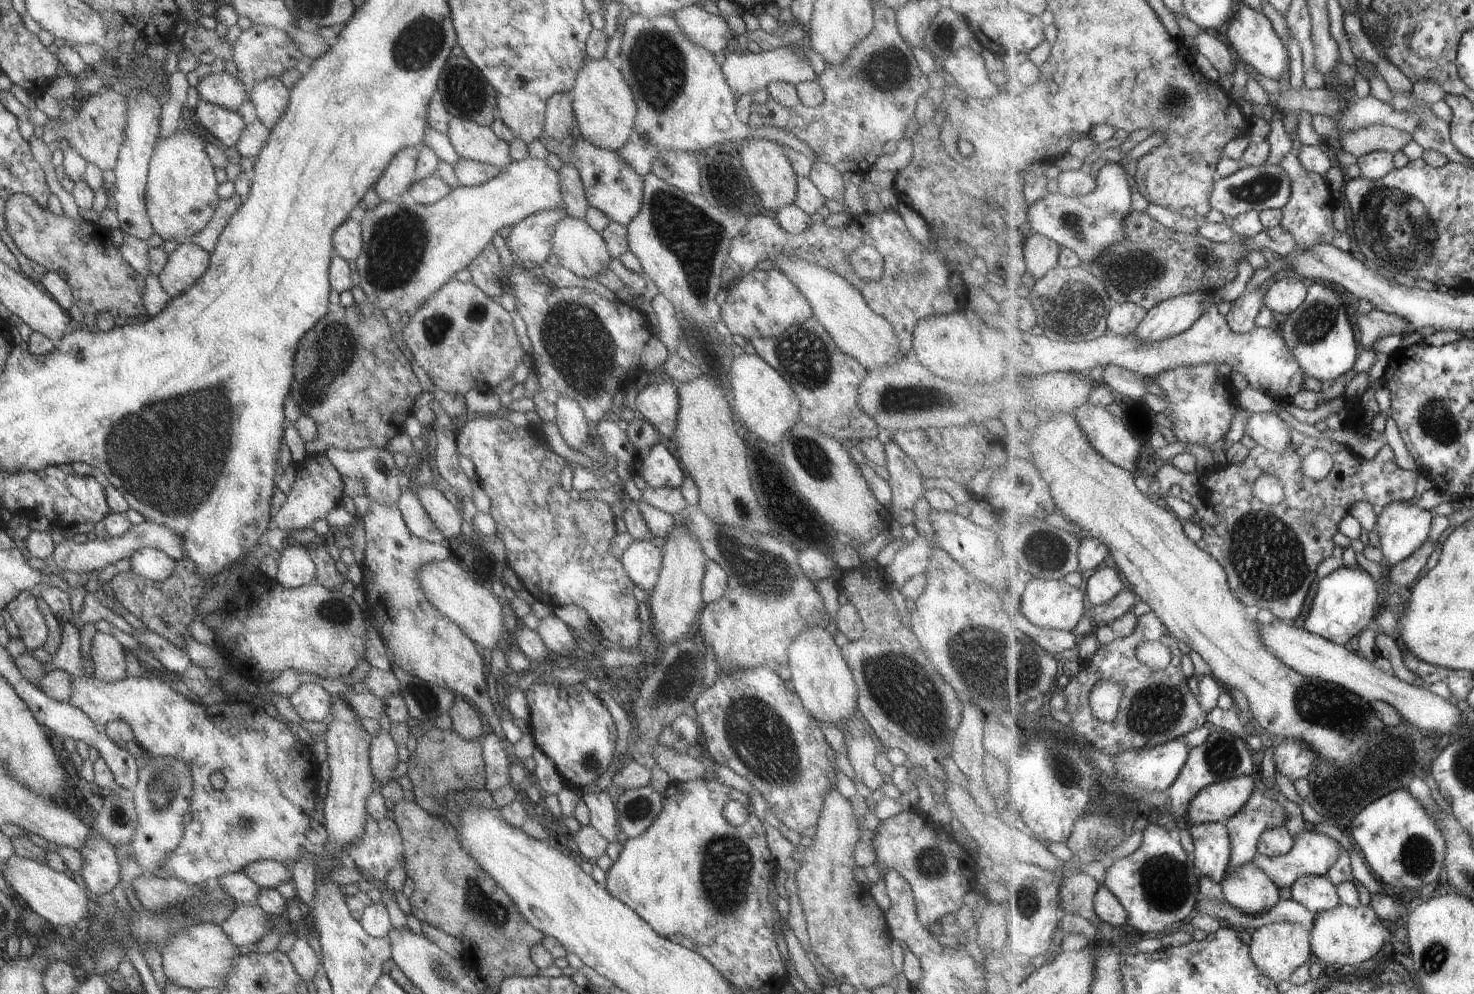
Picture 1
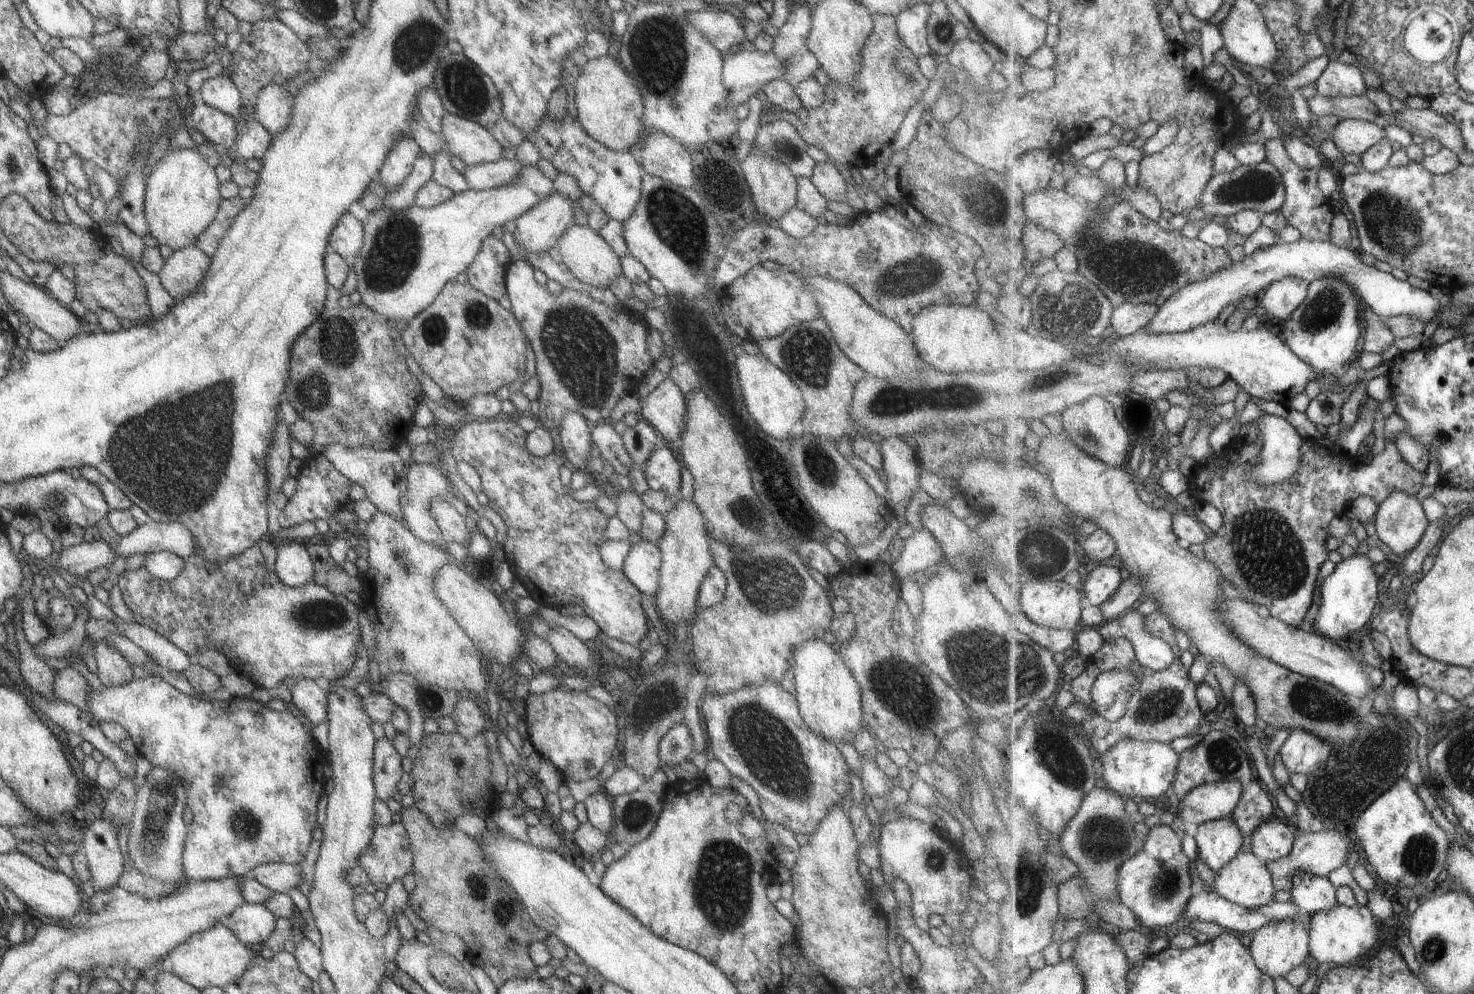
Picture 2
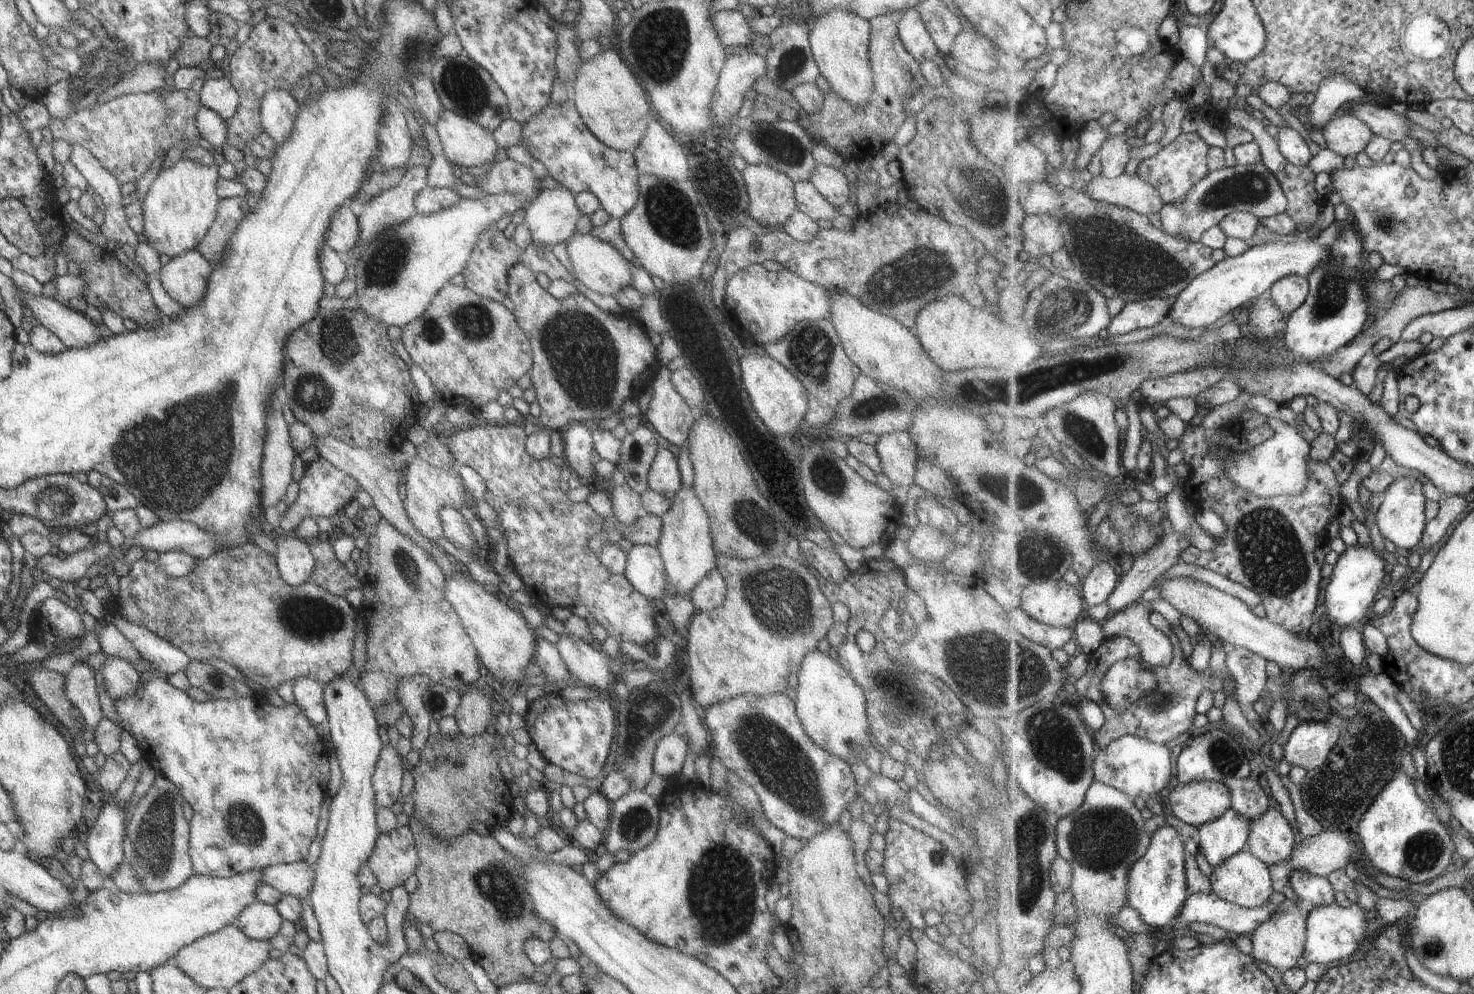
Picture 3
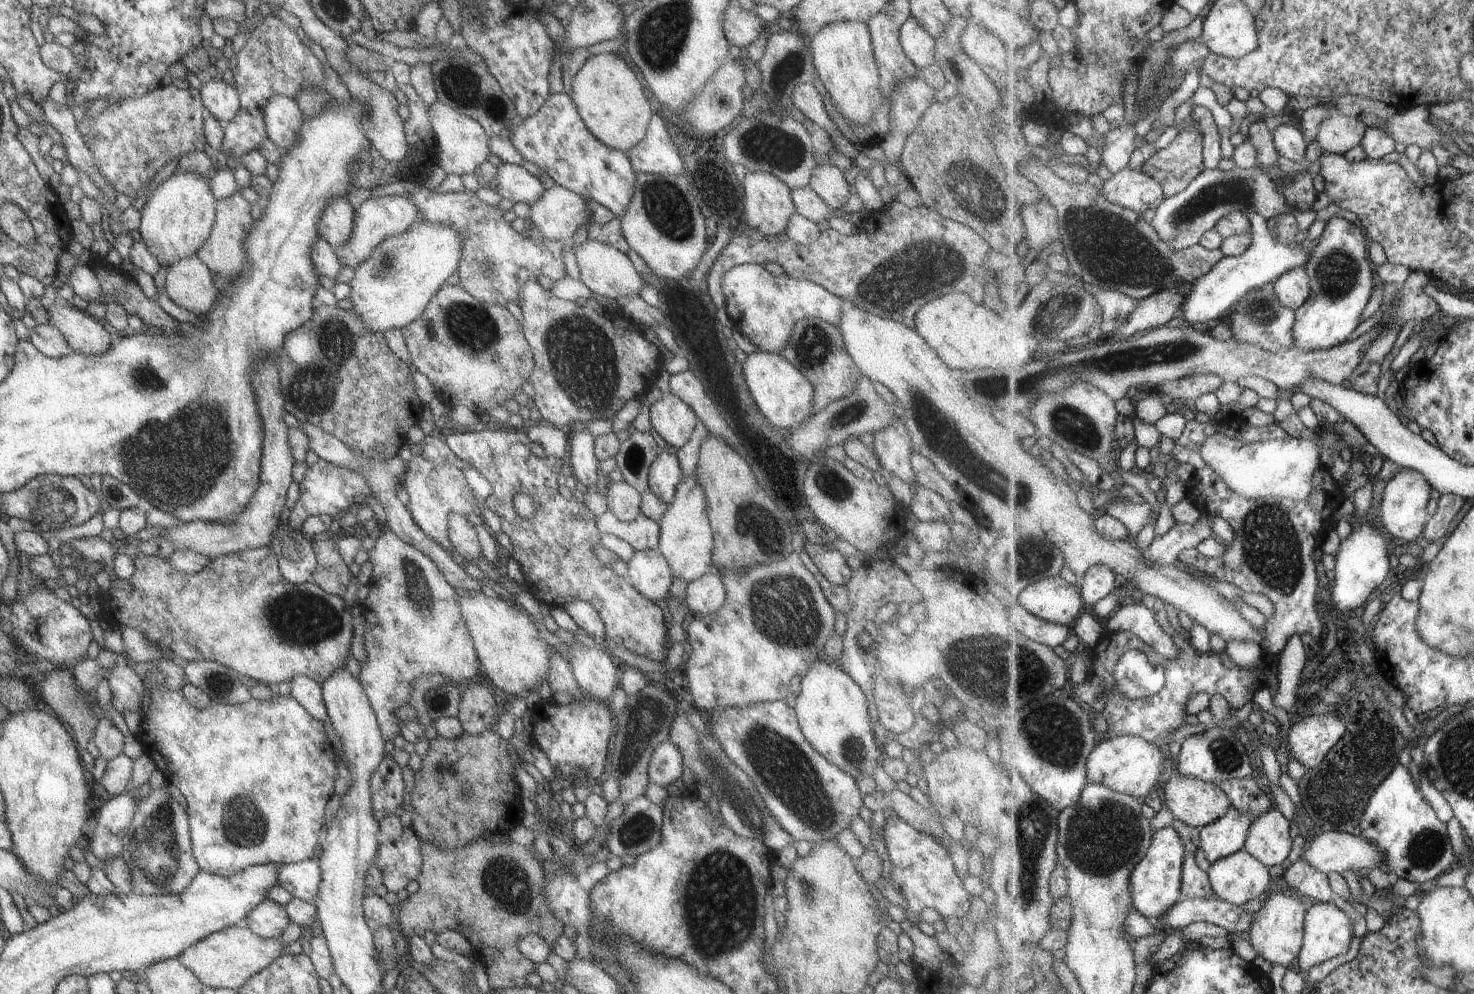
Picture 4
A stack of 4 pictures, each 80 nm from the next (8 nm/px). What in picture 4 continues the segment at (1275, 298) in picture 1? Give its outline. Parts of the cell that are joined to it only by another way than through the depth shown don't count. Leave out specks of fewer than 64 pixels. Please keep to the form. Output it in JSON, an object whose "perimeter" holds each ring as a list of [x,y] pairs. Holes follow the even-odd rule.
{"perimeter":[[[1305,267],[1284,272],[1274,284],[1279,300],[1290,309],[1301,308],[1312,295],[1312,284]]]}

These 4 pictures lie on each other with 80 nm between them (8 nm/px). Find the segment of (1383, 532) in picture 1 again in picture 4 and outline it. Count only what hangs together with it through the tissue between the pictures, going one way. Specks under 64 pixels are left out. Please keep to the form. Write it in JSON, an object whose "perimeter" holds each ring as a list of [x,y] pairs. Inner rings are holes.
{"perimeter":[[[1401,467],[1398,473],[1388,480],[1381,498],[1377,520],[1393,543],[1412,543],[1424,534],[1426,524],[1432,518],[1426,509],[1431,500],[1431,487],[1431,483],[1422,472],[1409,467]]]}

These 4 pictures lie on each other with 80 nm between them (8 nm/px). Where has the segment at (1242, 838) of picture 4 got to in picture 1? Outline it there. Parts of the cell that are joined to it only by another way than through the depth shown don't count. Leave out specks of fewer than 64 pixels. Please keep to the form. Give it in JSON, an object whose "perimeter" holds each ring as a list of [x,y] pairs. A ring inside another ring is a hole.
{"perimeter":[[[1226,822],[1193,824],[1192,861],[1200,873],[1220,883],[1232,862],[1232,836]]]}

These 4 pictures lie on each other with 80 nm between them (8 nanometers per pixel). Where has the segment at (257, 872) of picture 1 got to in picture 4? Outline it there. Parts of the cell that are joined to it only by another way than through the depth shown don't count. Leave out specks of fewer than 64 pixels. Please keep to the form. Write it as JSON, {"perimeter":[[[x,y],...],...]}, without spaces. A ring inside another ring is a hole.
{"perimeter":[[[313,857],[296,863],[283,863],[277,869],[276,879],[276,884],[293,898],[309,903],[317,892],[321,869],[318,860]]]}

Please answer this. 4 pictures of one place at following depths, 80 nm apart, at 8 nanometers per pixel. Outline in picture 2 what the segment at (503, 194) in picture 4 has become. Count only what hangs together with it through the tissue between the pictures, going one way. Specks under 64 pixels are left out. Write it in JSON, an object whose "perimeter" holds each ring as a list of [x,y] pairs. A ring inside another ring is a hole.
{"perimeter":[[[499,159],[488,163],[466,165],[462,177],[469,189],[492,189],[508,185],[520,169],[517,159]]]}

